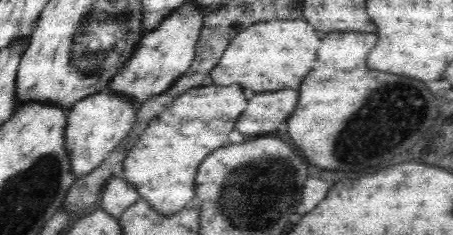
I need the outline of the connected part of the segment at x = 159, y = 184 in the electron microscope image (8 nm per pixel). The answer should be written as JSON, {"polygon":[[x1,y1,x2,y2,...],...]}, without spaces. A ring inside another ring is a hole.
{"polygon":[[213,84,207,88,203,88,202,85,190,88,189,92,175,98,173,104,157,120,153,120,147,126,143,136,129,150,122,162,123,178,137,188,140,198,143,196,145,202,161,214,169,215,187,208,192,204,191,200,195,198,195,174,197,174,199,164,203,162,205,156,209,156,213,152,213,148,219,148,221,144,227,142,227,134,235,124,233,118,239,116,243,110,245,110,245,96,239,88,213,90],[211,116,213,116,213,136,203,136,203,134,211,134,211,132,205,132,205,128,203,128,203,122,209,122]]}

